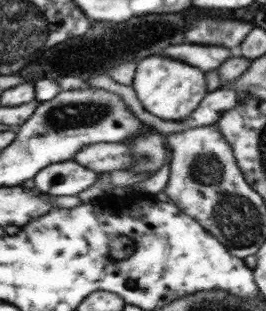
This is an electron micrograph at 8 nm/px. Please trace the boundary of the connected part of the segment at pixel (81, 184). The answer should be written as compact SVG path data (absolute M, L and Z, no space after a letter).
M72 159L49 166L35 178L35 182L35 186L46 194L75 196L87 187L99 186L99 174Z

